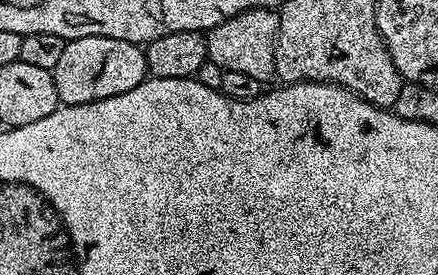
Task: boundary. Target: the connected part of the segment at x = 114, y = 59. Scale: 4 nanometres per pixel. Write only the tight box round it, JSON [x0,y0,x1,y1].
[52,37,146,105]

